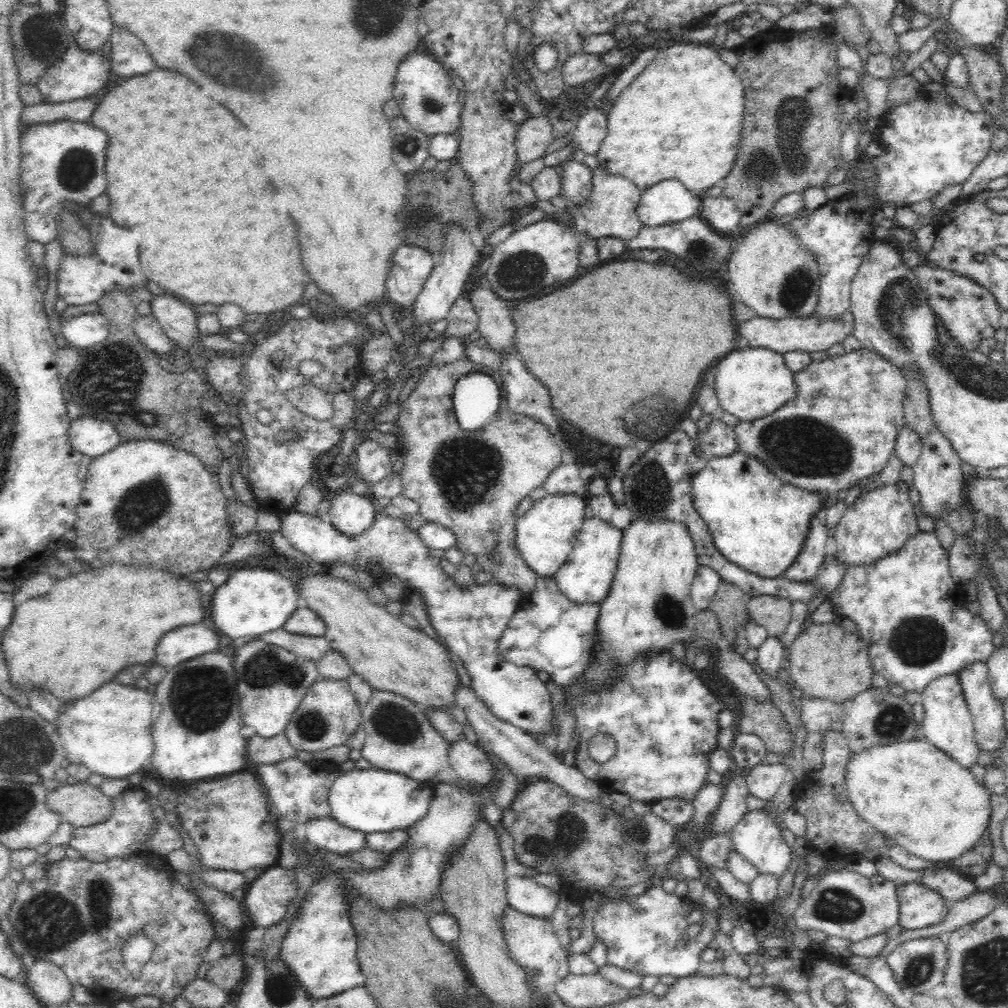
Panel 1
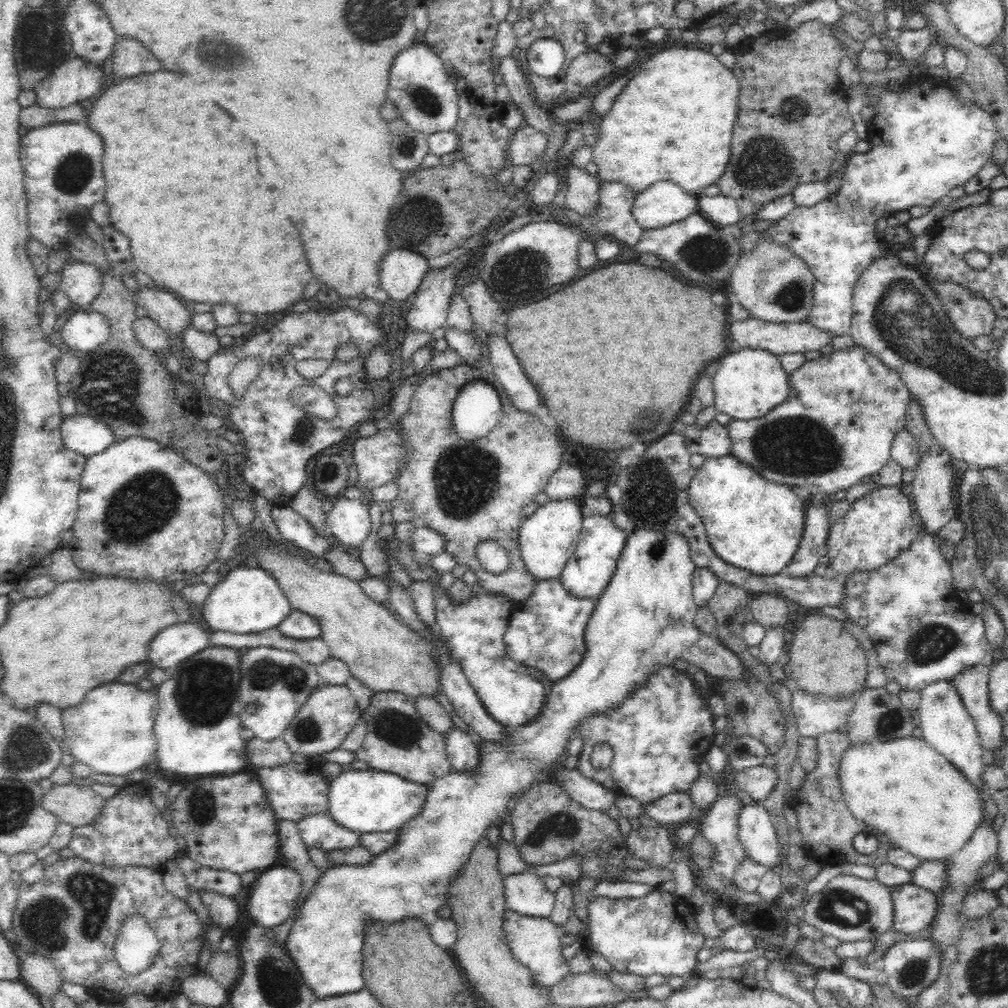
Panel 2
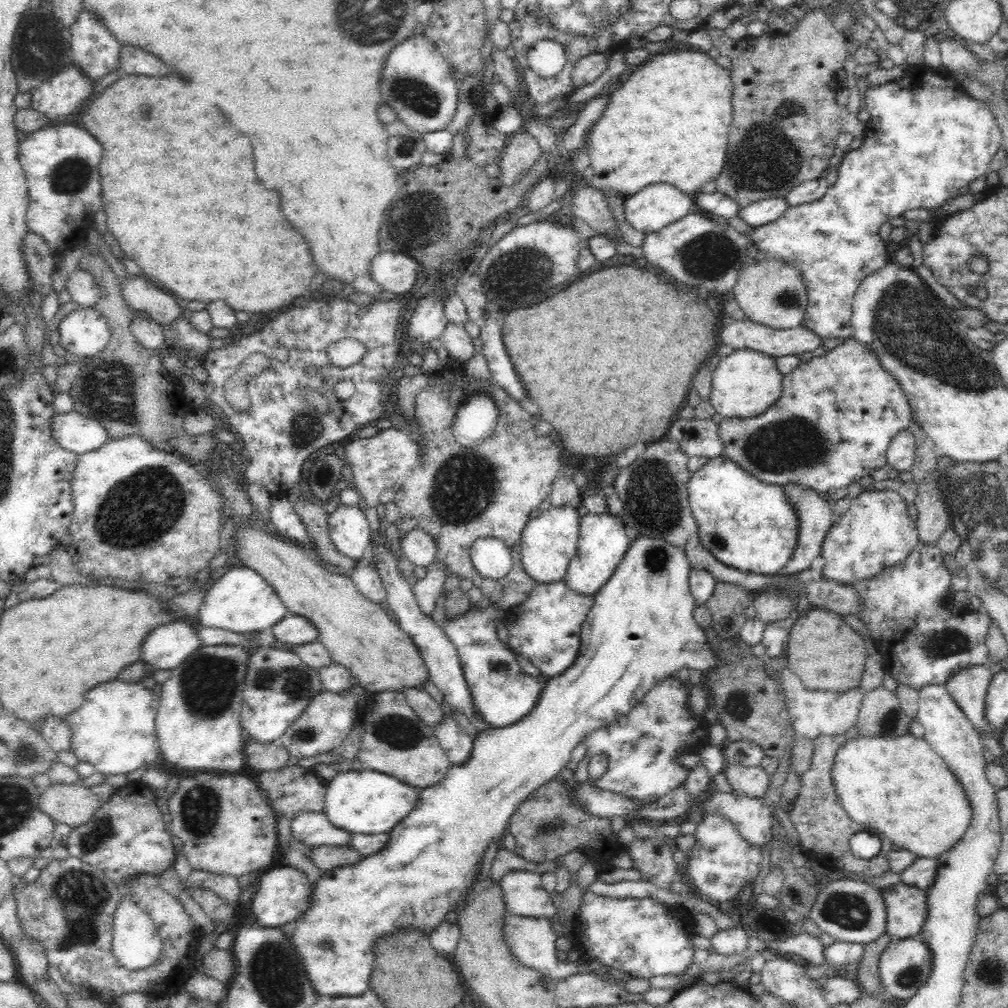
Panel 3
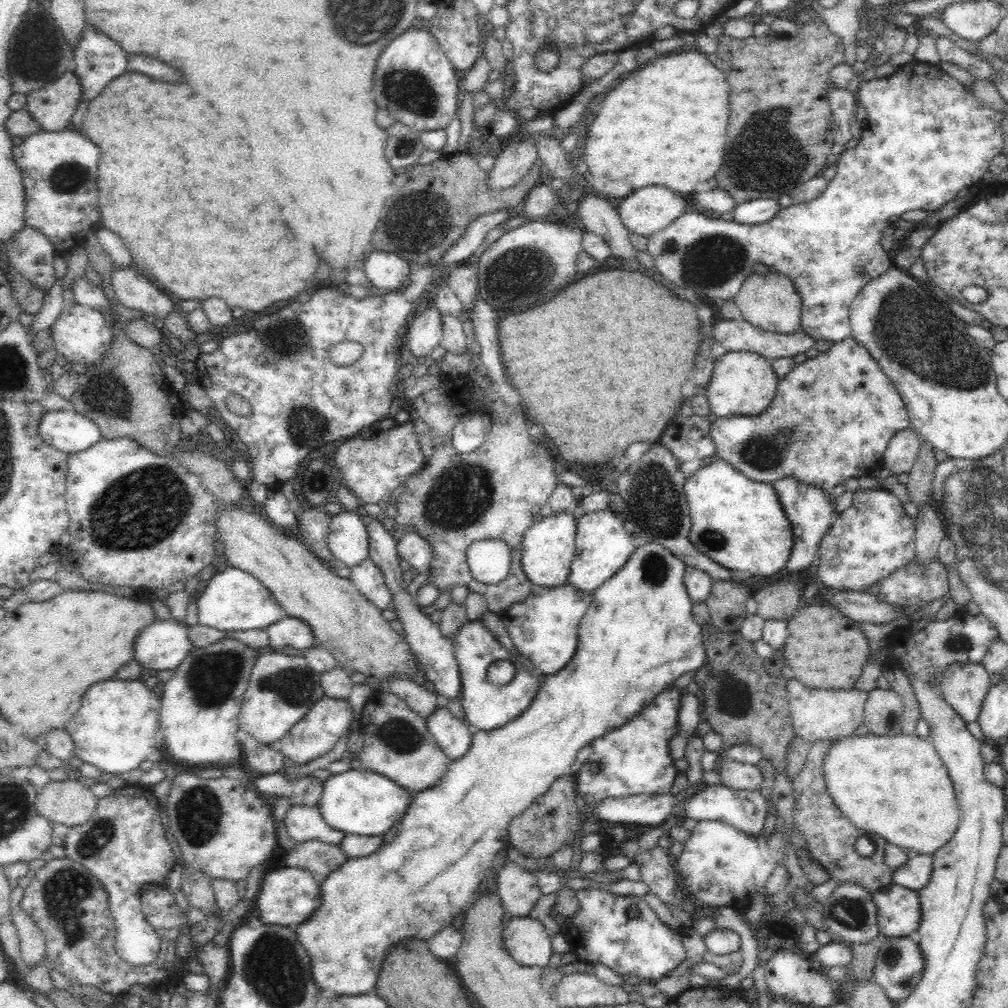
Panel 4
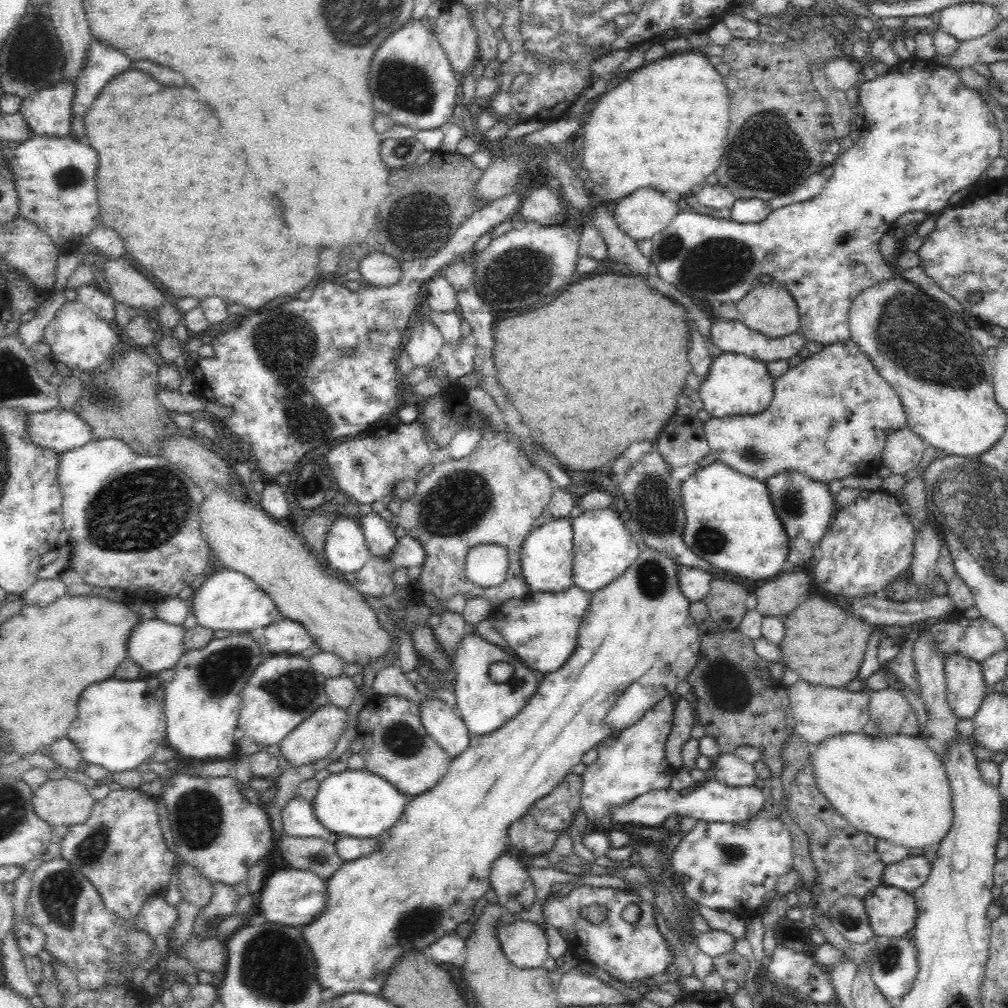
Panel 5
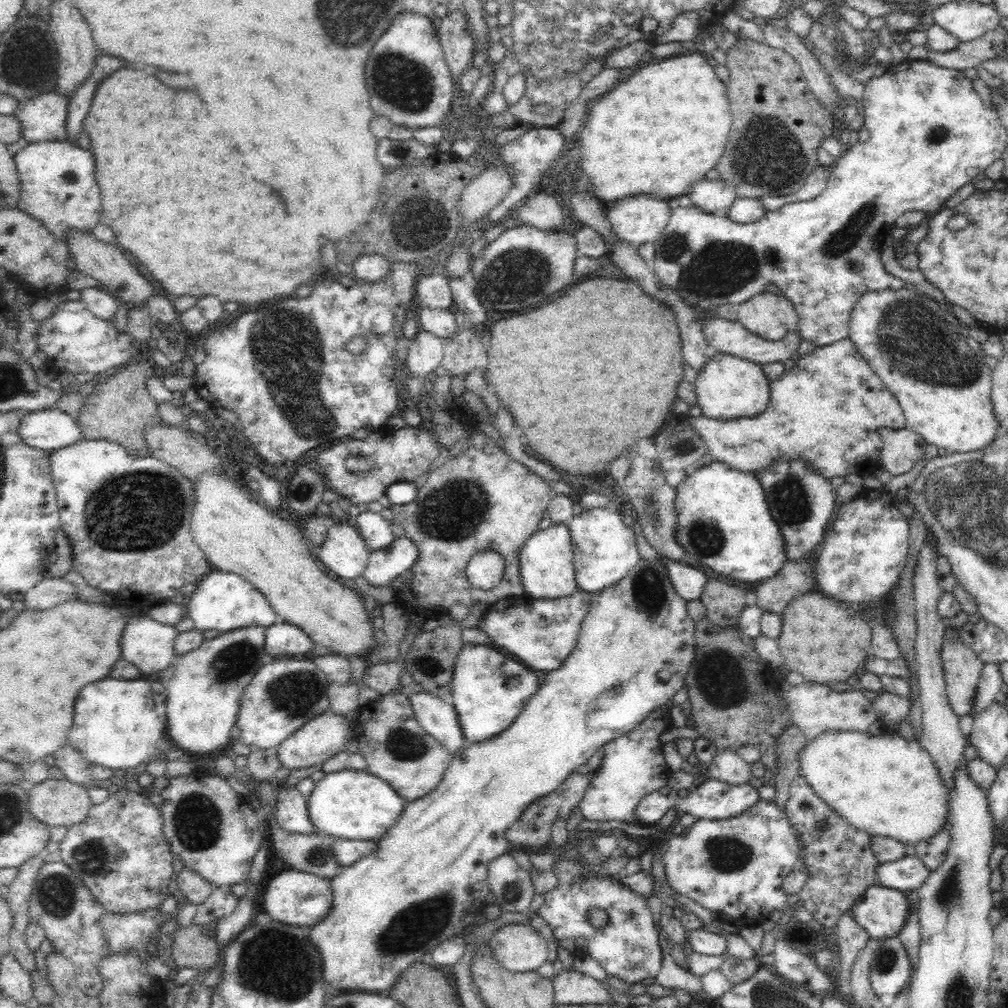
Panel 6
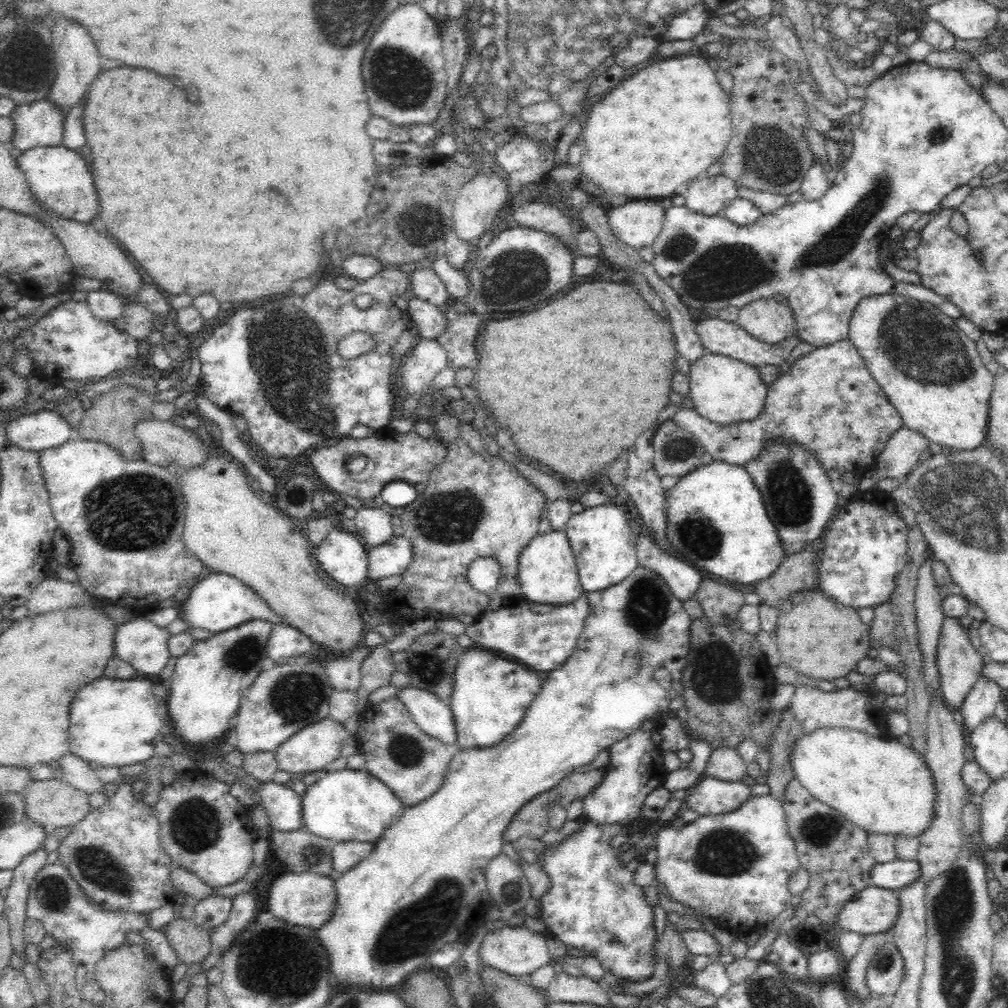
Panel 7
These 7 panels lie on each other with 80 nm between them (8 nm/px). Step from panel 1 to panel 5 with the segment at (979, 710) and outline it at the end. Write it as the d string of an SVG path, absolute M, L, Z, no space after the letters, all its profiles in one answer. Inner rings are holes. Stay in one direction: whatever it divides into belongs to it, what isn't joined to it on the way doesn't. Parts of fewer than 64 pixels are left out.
M962 653L943 656L948 705L960 719L973 719L985 699L982 666Z

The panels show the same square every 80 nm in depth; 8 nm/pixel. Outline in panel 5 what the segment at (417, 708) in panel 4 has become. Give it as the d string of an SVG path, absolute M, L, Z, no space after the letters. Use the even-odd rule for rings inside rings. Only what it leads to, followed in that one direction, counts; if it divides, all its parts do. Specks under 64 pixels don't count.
M398 662L390 666L384 666L377 671L374 678L372 691L377 695L396 695L403 696L412 700L416 705L420 705L426 695L420 694L415 688L414 683L410 683L405 676Z

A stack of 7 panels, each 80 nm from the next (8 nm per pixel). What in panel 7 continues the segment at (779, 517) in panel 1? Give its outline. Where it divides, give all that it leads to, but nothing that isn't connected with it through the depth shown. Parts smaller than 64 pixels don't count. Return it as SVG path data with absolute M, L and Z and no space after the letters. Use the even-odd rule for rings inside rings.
M709 462L705 465L700 465L684 476L679 477L675 486L671 487L664 494L664 511L666 511L666 539L674 549L676 554L673 556L681 561L689 563L694 567L702 568L702 570L708 570L712 576L718 576L722 580L728 580L728 582L739 582L740 584L754 584L758 581L768 578L780 566L780 562L784 560L785 550L782 546L780 537L776 532L774 523L770 520L768 513L766 512L764 503L762 502L762 495L754 481L750 478L748 471L741 465L732 466L732 464L726 464L726 462Z

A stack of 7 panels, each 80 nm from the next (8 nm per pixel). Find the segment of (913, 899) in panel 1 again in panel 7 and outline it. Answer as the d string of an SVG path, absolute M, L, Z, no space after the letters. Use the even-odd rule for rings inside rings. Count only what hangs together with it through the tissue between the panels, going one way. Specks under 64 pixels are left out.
M870 885L852 896L836 912L832 922L841 932L872 935L893 929L898 918L898 895L895 891Z

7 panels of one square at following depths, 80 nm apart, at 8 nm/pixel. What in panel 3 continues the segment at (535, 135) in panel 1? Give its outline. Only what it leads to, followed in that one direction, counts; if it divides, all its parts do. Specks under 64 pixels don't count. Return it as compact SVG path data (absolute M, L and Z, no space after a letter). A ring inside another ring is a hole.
M520 130L511 135L504 146L497 164L499 165L498 183L510 187L532 168L542 155L540 145L528 131Z

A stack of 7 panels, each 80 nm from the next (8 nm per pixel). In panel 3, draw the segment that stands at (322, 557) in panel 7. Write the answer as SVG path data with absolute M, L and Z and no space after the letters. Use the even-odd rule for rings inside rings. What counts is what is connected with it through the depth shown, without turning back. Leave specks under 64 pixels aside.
M362 504L356 506L338 505L338 509L329 514L328 524L332 545L339 553L355 561L359 561L366 556L371 544L372 530L368 525L368 521L366 521Z

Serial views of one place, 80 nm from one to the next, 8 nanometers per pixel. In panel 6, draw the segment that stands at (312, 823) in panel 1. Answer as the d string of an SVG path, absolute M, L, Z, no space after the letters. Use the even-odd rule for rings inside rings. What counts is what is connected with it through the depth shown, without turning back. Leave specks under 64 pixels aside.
M280 784L277 786L276 811L271 816L274 822L288 832L314 833L314 827L308 819L308 807L306 807L304 796L295 787L283 789Z

